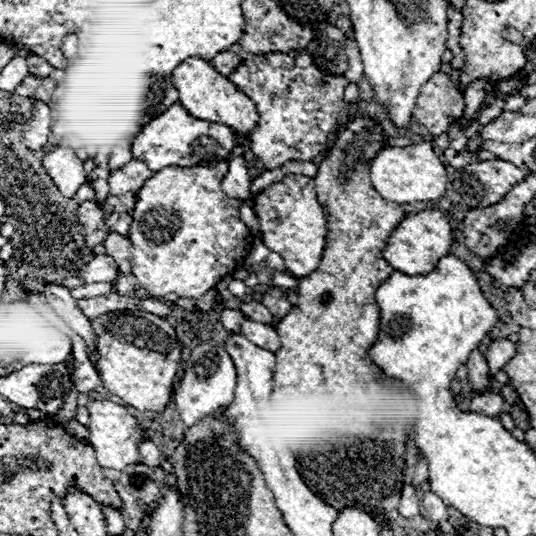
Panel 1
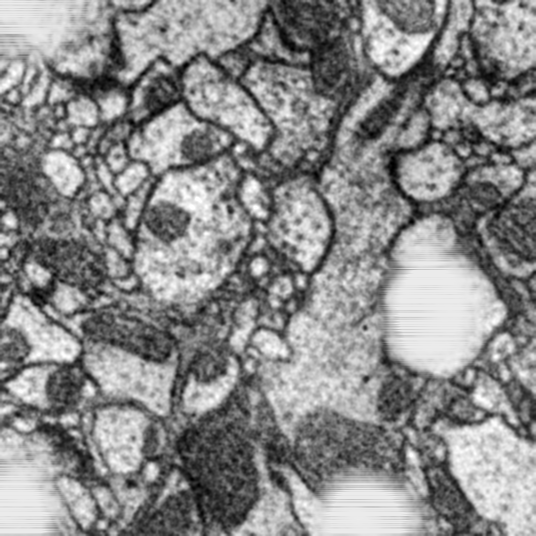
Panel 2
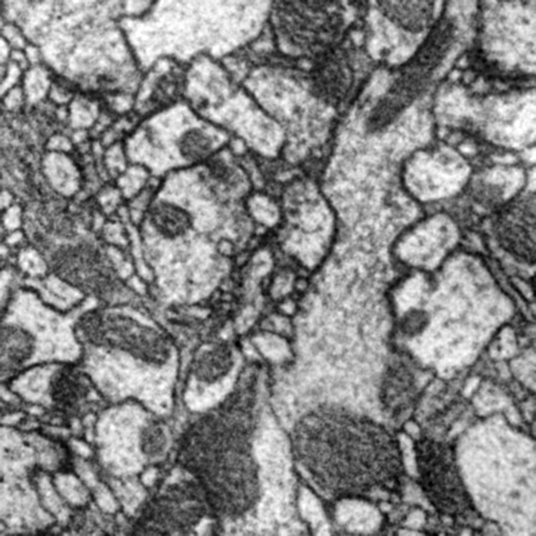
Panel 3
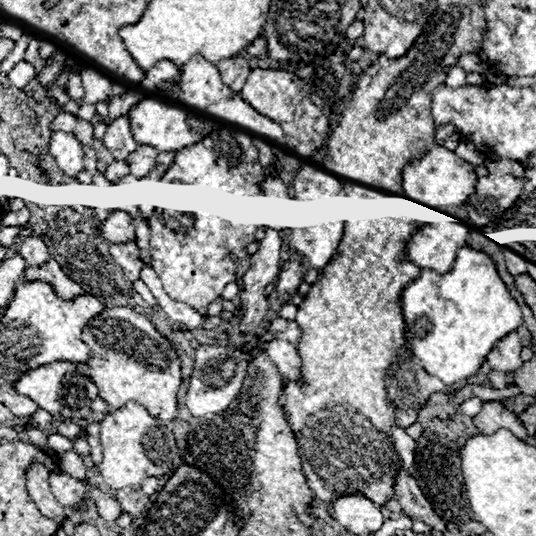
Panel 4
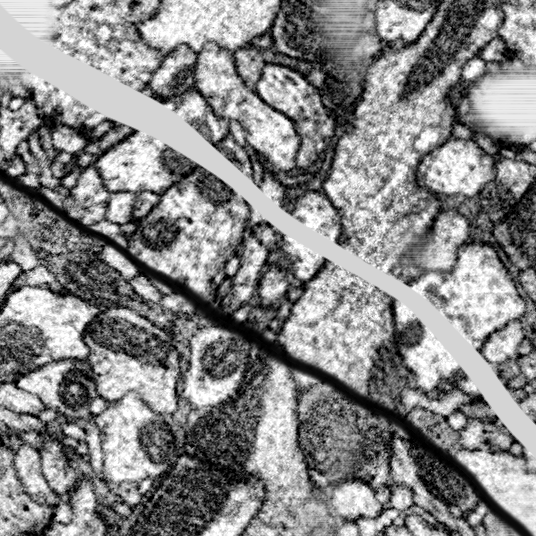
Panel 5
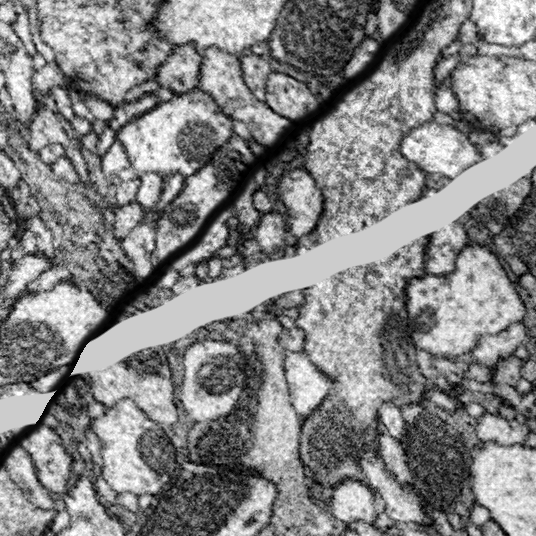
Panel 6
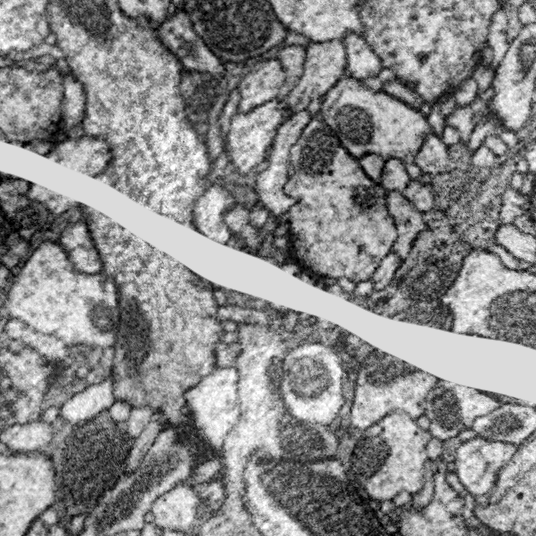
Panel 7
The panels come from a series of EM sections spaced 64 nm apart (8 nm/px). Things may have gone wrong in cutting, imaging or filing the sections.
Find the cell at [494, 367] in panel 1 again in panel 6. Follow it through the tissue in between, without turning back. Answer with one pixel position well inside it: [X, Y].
[490, 350]

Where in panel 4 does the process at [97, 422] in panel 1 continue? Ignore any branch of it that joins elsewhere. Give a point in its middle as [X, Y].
[136, 446]

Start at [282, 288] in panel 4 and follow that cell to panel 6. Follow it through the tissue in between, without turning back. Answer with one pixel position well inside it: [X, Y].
[272, 233]

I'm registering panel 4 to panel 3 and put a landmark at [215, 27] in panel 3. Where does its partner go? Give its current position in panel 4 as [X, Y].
[210, 30]

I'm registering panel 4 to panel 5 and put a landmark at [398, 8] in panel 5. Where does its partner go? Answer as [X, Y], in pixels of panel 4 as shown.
[387, 14]

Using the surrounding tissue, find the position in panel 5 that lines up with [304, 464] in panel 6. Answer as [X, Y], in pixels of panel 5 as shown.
[305, 451]

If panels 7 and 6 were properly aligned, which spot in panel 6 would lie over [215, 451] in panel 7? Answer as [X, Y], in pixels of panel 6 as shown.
[312, 439]

